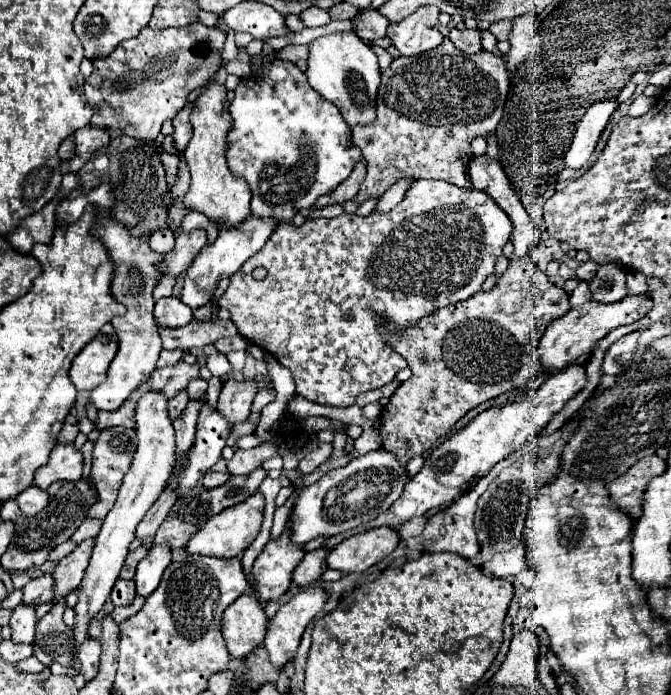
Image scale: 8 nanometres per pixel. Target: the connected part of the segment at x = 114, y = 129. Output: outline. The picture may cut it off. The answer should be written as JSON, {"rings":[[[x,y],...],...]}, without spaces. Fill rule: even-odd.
{"rings":[[[200,22],[182,26],[152,30],[142,28],[136,38],[120,42],[116,50],[104,58],[94,60],[94,70],[86,78],[84,92],[88,104],[93,106],[92,120],[74,132],[74,156],[62,160],[60,172],[74,174],[88,162],[100,146],[106,146],[112,138],[128,134],[134,138],[154,140],[166,118],[174,118],[186,104],[188,94],[204,86],[218,70],[220,52],[224,46],[224,30],[210,28]]]}

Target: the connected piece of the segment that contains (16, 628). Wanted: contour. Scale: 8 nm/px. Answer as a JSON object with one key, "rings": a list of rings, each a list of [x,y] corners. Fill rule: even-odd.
{"rings":[[[16,606],[12,610],[12,618],[8,622],[12,630],[12,642],[16,644],[32,644],[34,642],[34,626],[36,626],[36,616],[34,608],[28,606]]]}

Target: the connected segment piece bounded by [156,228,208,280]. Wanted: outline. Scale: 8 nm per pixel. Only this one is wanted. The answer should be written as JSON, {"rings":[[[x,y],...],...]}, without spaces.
{"rings":[[[196,228],[190,232],[180,232],[176,236],[176,246],[172,252],[162,254],[162,262],[156,266],[158,270],[158,280],[162,280],[164,276],[172,276],[178,278],[194,260],[194,256],[202,250],[202,246],[206,244],[206,230]]]}

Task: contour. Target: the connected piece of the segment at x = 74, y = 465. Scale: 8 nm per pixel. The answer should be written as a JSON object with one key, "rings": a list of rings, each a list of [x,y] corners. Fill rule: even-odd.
{"rings":[[[56,444],[50,462],[42,468],[38,468],[34,484],[38,488],[48,488],[56,480],[68,480],[68,482],[78,482],[82,476],[82,454],[74,444]]]}

